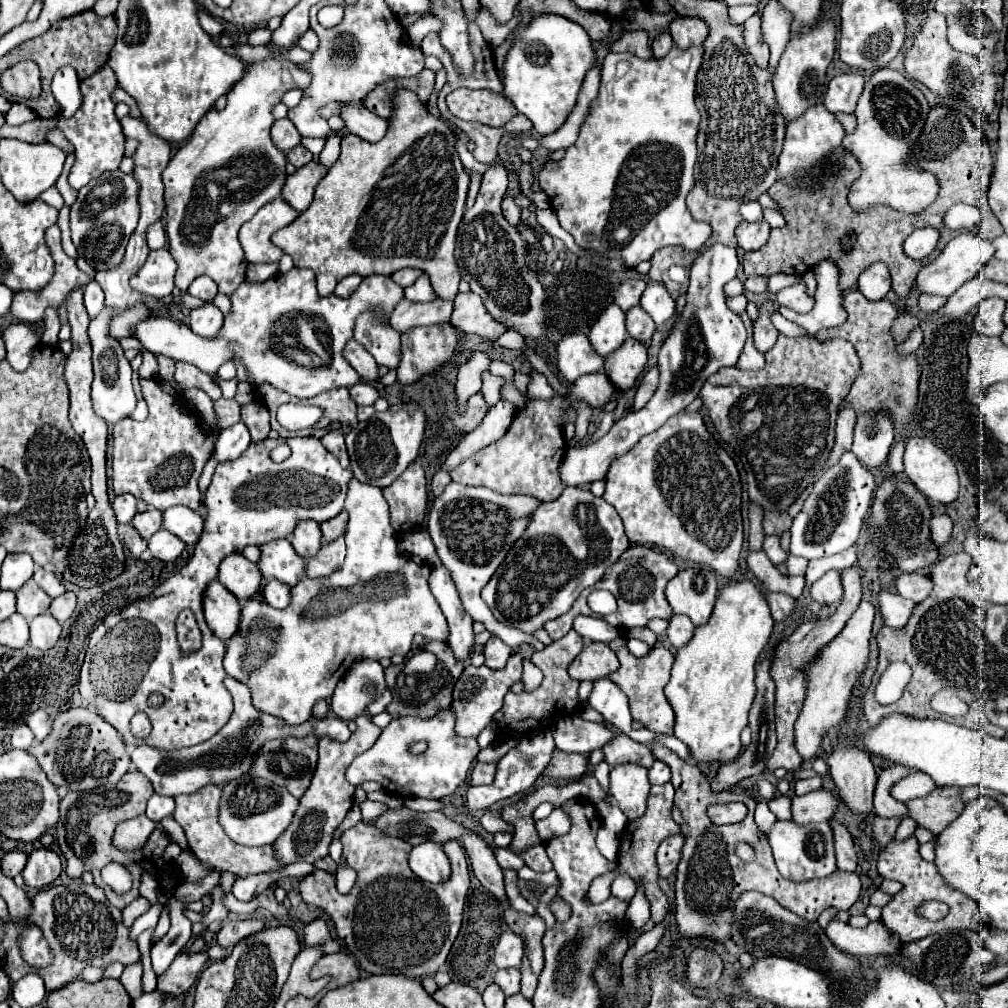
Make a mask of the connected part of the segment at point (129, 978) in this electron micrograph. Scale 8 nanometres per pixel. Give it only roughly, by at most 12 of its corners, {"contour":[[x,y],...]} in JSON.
{"contour":[[142,963],[124,967],[120,983],[132,999],[142,995]]}

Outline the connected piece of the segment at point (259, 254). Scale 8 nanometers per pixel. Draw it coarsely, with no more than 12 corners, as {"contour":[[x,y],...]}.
{"contour":[[282,197],[264,205],[240,229],[250,263],[278,263],[284,253],[270,235],[290,225]]}

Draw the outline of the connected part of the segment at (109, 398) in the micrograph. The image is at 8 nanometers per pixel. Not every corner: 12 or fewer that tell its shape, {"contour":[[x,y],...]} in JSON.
{"contour":[[112,307],[90,321],[94,411],[118,423],[136,407],[132,369],[110,337]]}

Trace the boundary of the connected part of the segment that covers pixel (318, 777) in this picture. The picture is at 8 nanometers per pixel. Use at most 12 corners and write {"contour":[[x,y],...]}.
{"contour":[[366,715],[344,745],[320,739],[320,759],[278,859],[314,863],[354,805],[346,769],[382,729]]}

